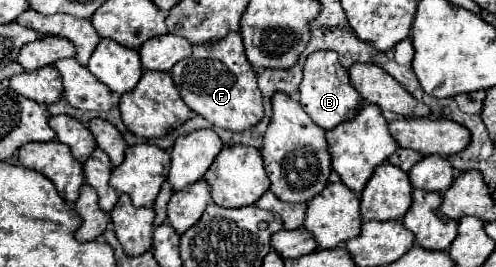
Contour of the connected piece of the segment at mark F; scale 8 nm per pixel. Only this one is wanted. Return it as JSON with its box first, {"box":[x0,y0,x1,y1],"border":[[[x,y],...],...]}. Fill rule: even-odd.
{"box":[171,31,263,131],"border":[[[229,31],[227,37],[217,43],[193,45],[191,57],[179,61],[171,73],[187,107],[203,115],[211,125],[229,131],[245,131],[263,119],[261,91],[257,87],[255,71],[245,57],[239,31]]]}

